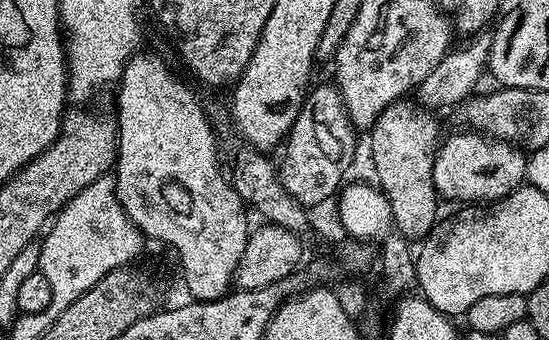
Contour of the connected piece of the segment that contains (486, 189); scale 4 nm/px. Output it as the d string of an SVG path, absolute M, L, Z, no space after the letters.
M468 134L453 135L446 143L444 140L433 156L433 184L442 200L492 205L526 182L527 155L522 148L490 139L488 135Z

